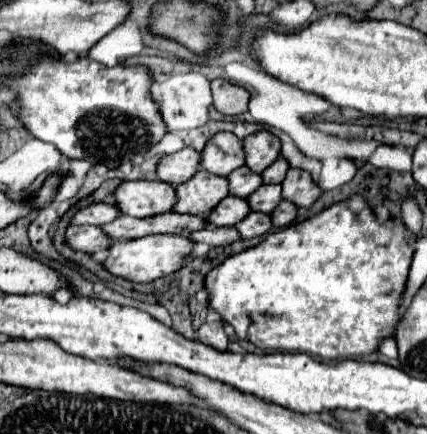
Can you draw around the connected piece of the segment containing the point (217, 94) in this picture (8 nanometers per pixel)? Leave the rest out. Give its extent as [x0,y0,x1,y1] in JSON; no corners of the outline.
[212,80,250,116]

